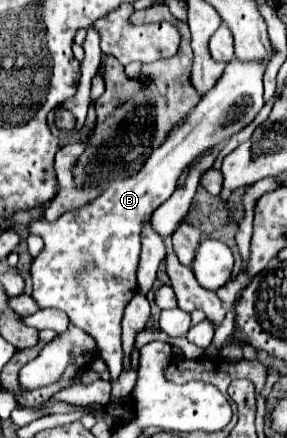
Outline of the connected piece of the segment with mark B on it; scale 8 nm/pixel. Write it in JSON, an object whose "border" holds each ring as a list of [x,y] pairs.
{"border":[[[258,60],[228,62],[216,86],[200,98],[178,130],[174,130],[172,136],[168,136],[168,140],[152,152],[138,174],[110,182],[98,198],[66,212],[58,218],[58,222],[42,220],[30,224],[30,234],[38,234],[44,240],[44,248],[34,258],[30,270],[34,280],[34,300],[44,300],[44,308],[64,310],[74,326],[94,338],[96,350],[106,362],[112,380],[117,380],[123,370],[121,322],[126,304],[136,294],[142,224],[150,218],[156,206],[170,198],[180,174],[192,160],[216,146],[222,146],[256,118],[264,106],[264,70],[266,62]]]}

